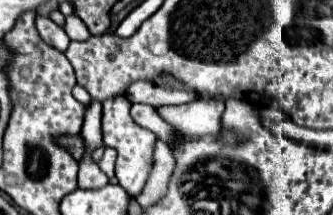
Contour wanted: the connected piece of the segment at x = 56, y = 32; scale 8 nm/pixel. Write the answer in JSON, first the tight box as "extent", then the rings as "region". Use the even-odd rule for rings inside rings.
{"extent":[35,17,69,51],"region":[[[37,17],[37,19],[35,19],[35,27],[37,27],[41,39],[43,39],[45,43],[49,43],[53,49],[57,49],[57,51],[65,51],[65,49],[67,49],[67,45],[69,45],[67,33],[65,33],[61,27],[57,27],[51,19],[47,19],[47,17]]]}

